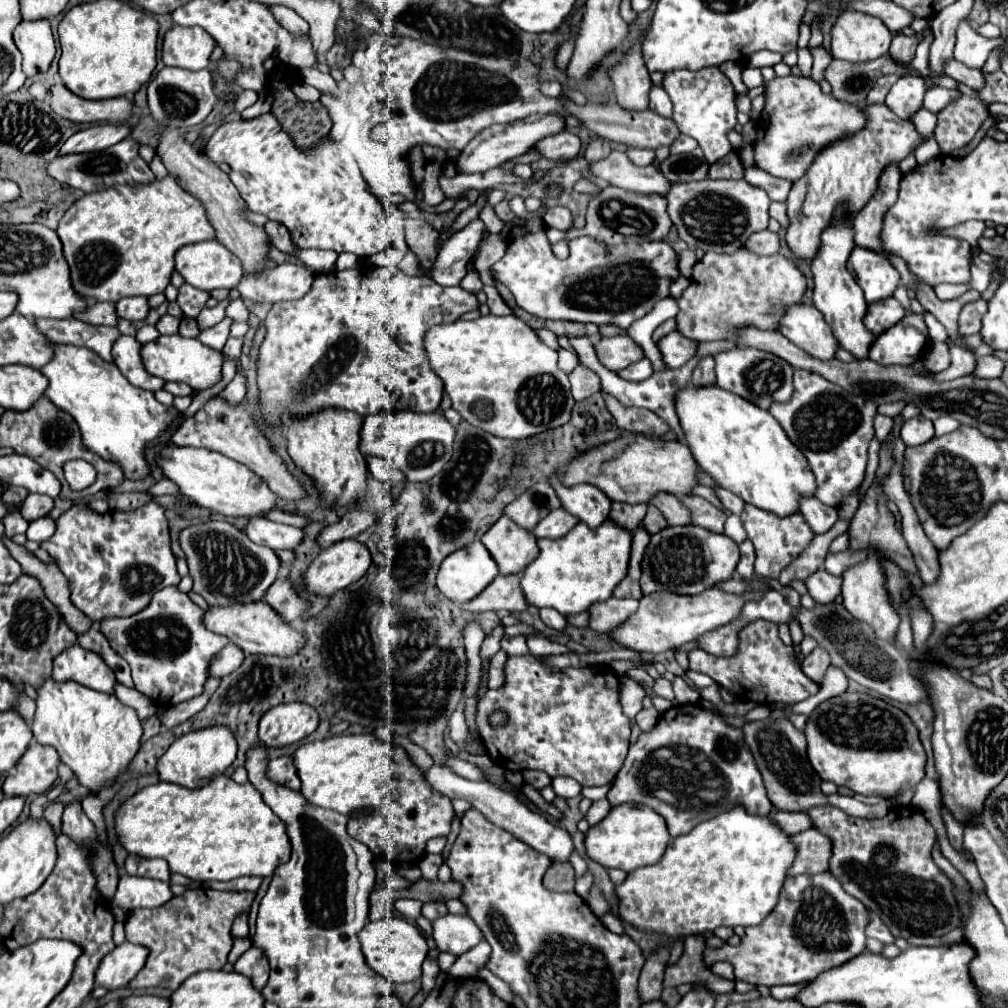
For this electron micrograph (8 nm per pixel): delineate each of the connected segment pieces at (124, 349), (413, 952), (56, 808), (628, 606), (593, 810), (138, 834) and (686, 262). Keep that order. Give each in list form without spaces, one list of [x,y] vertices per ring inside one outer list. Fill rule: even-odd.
[[[119,336],[113,346],[113,358],[115,366],[127,376],[127,380],[143,390],[157,392],[165,386],[161,378],[155,378],[153,374],[147,374],[143,360],[141,360],[141,344],[133,336]]]
[[[385,916],[377,922],[367,922],[367,926],[359,932],[361,950],[365,954],[367,964],[381,976],[385,976],[389,982],[413,982],[421,976],[421,964],[427,956],[427,940],[417,930],[417,926],[409,924],[403,918],[397,916]]]
[[[51,802],[45,806],[45,818],[55,824],[55,832],[61,832],[61,814],[63,814],[63,802]]]
[[[611,598],[611,602],[599,602],[589,610],[589,626],[597,632],[611,632],[615,626],[621,626],[635,610],[639,608],[637,600],[619,600]]]
[[[597,800],[597,802],[593,802],[591,808],[589,808],[589,812],[587,812],[587,822],[589,822],[589,826],[601,822],[609,810],[611,810],[611,804],[609,804],[607,800]]]
[[[221,774],[217,778],[213,778],[207,786],[203,788],[185,788],[185,786],[179,786],[179,784],[171,784],[171,782],[157,782],[153,786],[145,786],[143,790],[139,790],[133,798],[129,798],[117,812],[115,816],[115,828],[117,828],[117,834],[119,834],[119,840],[121,844],[125,846],[127,852],[131,854],[139,854],[143,858],[163,858],[169,862],[169,868],[171,872],[177,872],[177,874],[183,874],[191,880],[199,880],[199,882],[209,882],[209,880],[233,880],[233,878],[239,878],[239,876],[271,876],[275,872],[275,866],[281,866],[283,862],[287,862],[287,858],[291,856],[291,840],[287,838],[287,828],[283,826],[283,822],[271,812],[271,808],[263,802],[261,794],[255,790],[255,786],[251,782],[245,782],[245,784],[237,784],[235,780],[231,780],[229,776]]]
[[[683,250],[683,252],[679,252],[679,272],[681,272],[681,276],[691,278],[693,267],[697,261],[694,251]]]

